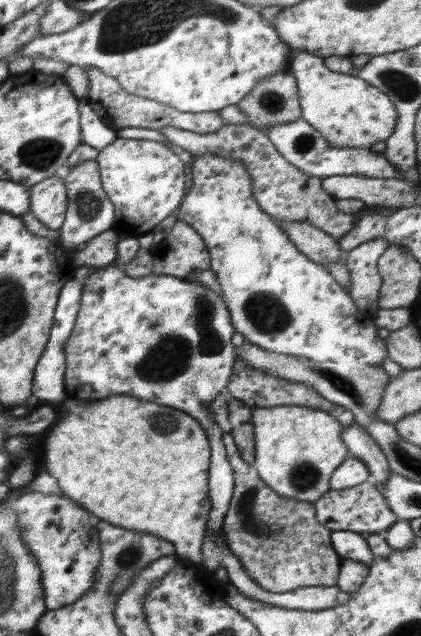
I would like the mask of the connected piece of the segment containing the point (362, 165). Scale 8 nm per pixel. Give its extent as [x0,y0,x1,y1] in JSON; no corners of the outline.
[266,116,402,179]

